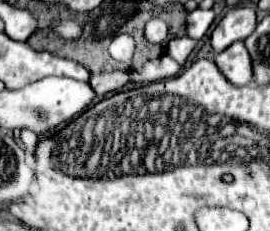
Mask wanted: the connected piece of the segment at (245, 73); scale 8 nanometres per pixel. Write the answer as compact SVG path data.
M235 42L227 50L219 52L215 56L215 64L221 70L221 74L233 84L233 86L245 86L253 80L251 76L251 60L245 50L245 42Z

